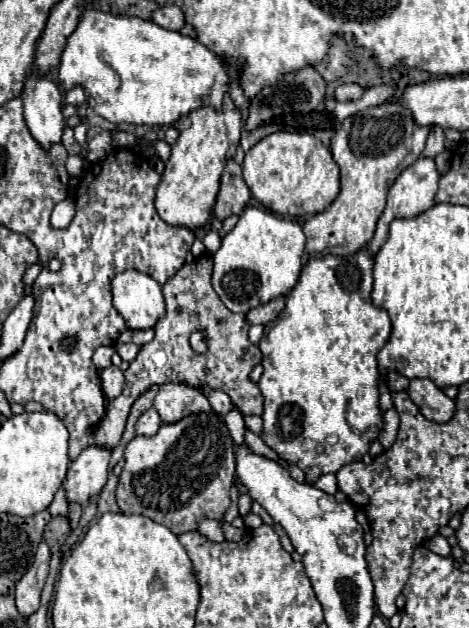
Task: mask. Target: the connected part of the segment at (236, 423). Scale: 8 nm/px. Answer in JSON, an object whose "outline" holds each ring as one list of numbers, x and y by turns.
{"outline":[[234,410,234,412,226,414,224,420,226,420,226,424,228,424,228,430,230,430,234,442,236,442,236,444,242,444,242,442,244,442,244,428,246,428,246,426,244,426,244,418,238,414,238,410]]}

